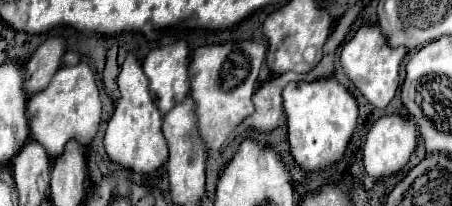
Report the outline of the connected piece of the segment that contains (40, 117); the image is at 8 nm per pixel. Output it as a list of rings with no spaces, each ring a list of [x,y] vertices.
[[[87,62],[75,66],[61,66],[49,86],[33,94],[27,102],[27,118],[31,128],[31,138],[37,138],[45,146],[51,158],[59,156],[65,144],[75,138],[79,144],[89,146],[95,138],[97,126],[101,122],[101,100],[95,84],[95,76]]]

